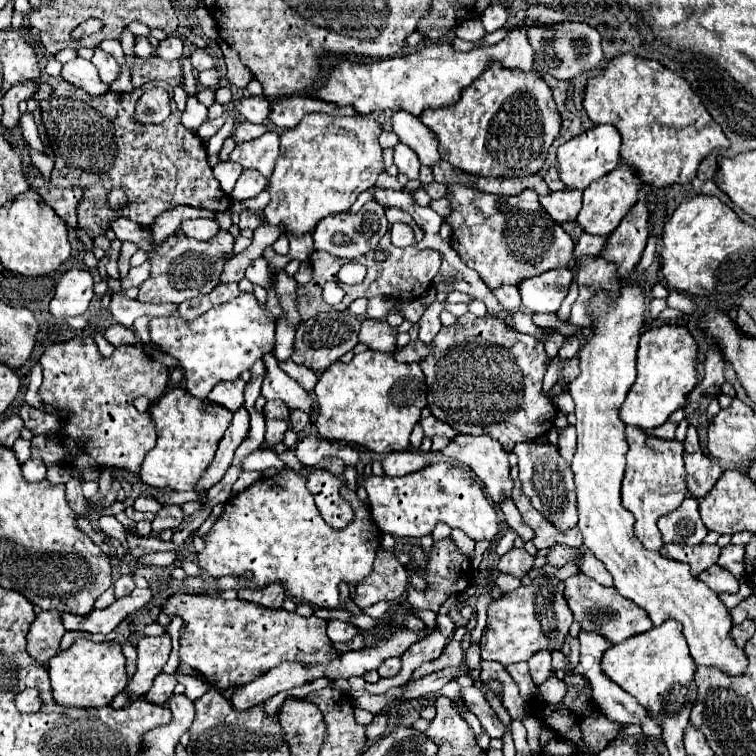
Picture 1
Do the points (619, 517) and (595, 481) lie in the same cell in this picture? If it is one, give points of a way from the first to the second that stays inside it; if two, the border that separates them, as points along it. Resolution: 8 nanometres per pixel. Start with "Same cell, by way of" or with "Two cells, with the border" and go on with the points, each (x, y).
Same cell, by way of (604, 504)

